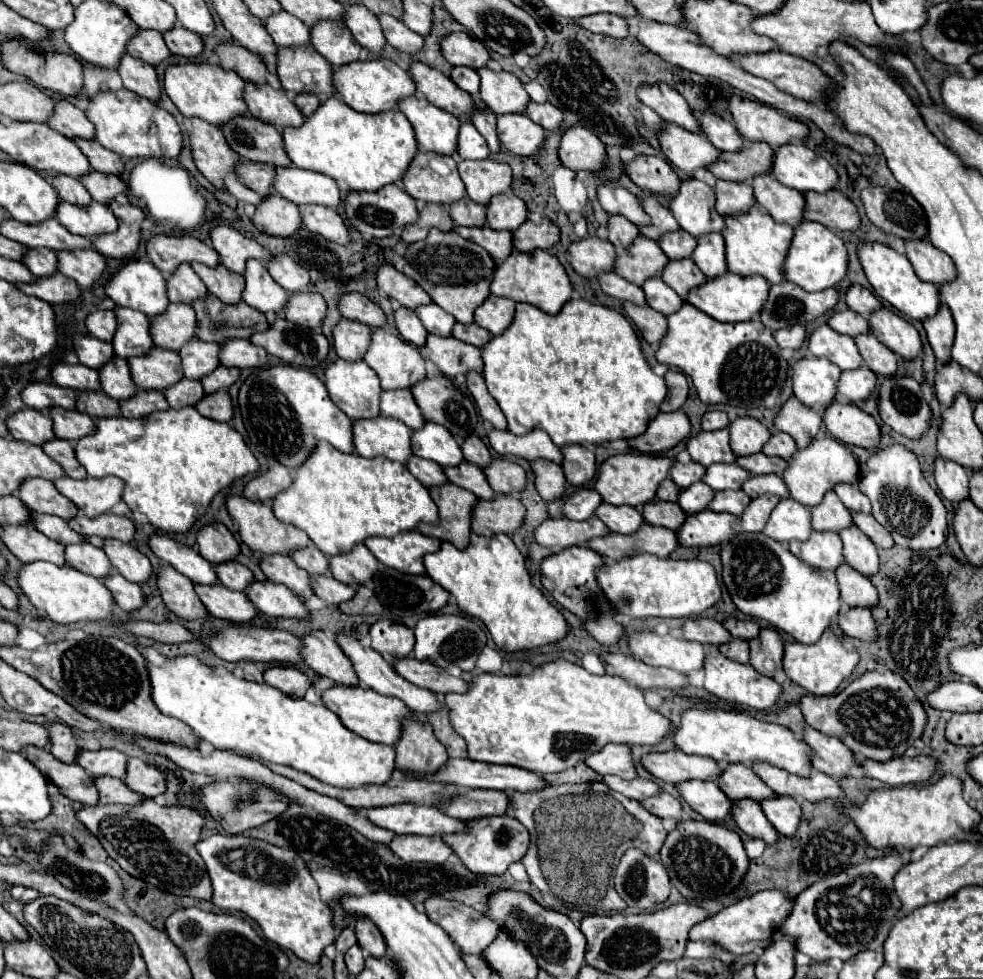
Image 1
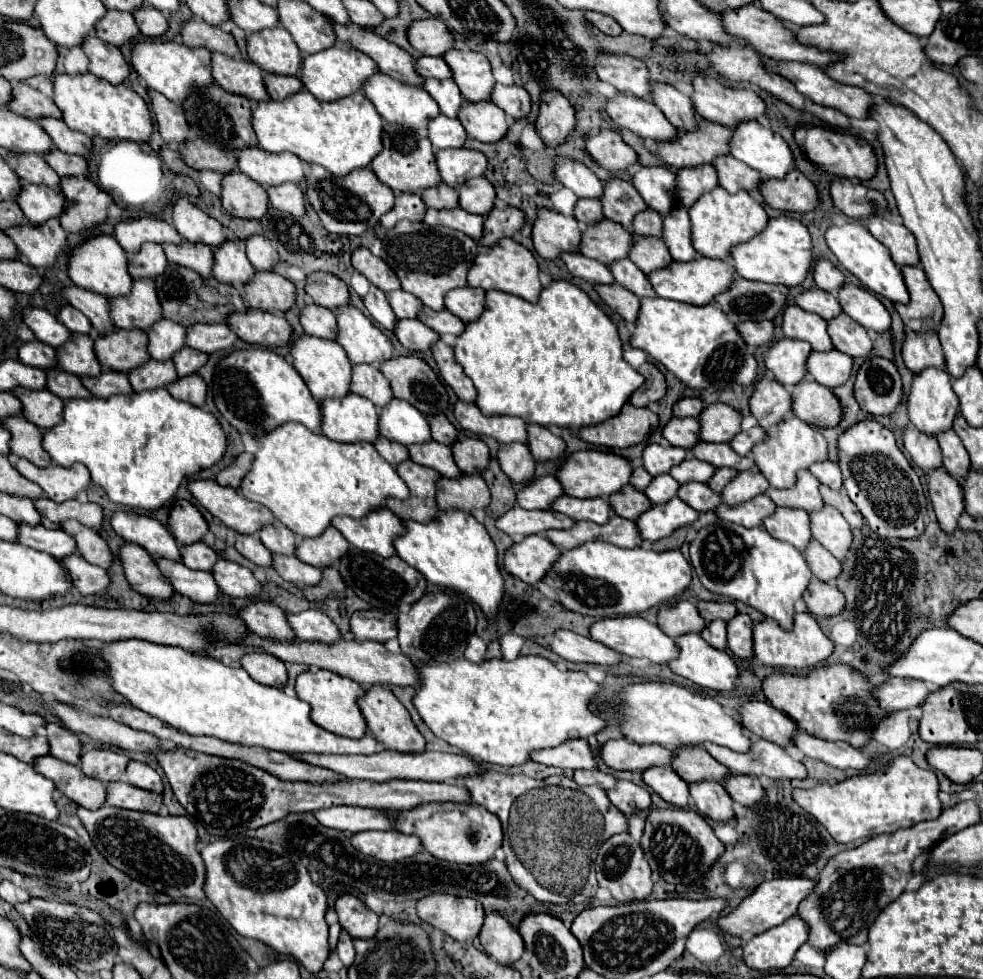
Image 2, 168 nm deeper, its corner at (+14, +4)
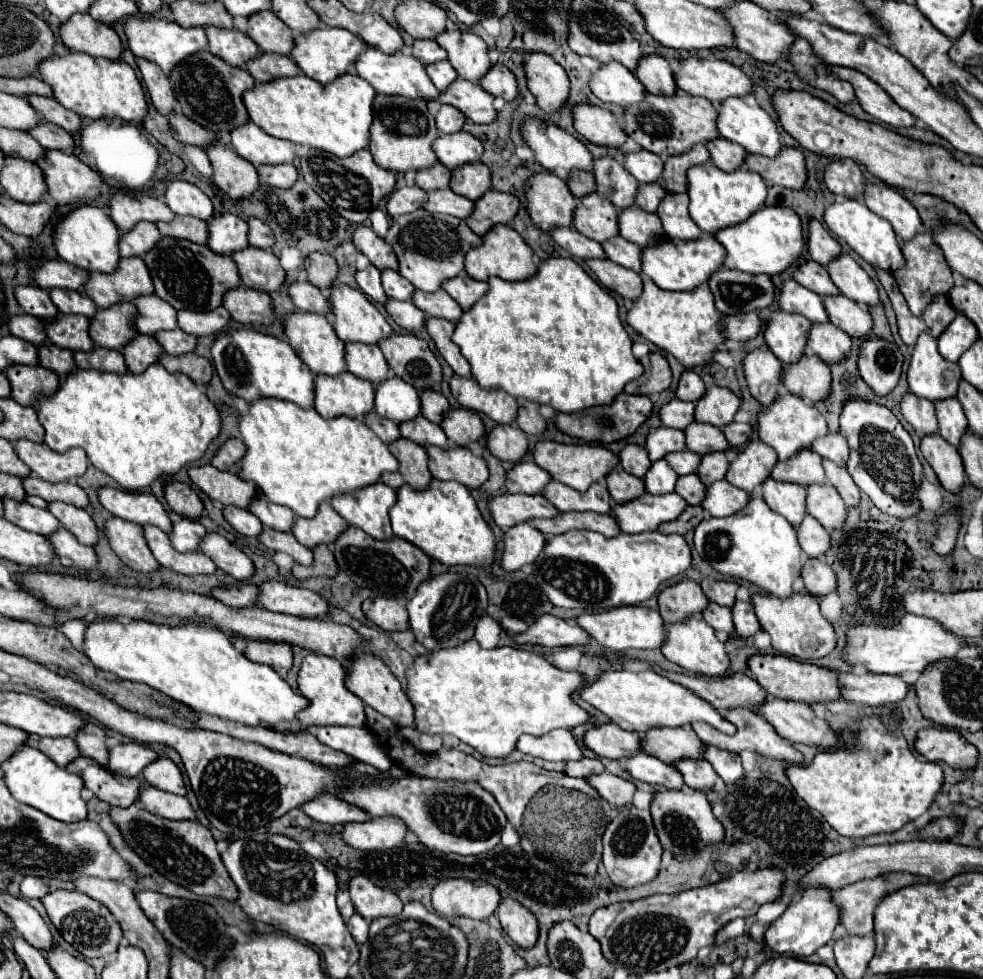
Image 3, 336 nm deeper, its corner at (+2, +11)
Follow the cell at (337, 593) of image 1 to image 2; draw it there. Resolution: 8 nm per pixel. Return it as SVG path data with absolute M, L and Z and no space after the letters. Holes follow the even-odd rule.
M273 554L273 568L279 572L279 576L287 582L293 582L297 586L317 584L321 580L321 568L307 566L295 556L277 556Z

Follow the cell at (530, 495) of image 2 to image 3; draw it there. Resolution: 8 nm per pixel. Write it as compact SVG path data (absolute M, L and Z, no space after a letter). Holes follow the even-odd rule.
M521 461L511 471L507 471L509 493L539 495L551 481L553 477L533 461Z

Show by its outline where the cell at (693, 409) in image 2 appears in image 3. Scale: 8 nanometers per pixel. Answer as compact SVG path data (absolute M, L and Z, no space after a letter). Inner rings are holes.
M685 371L681 375L679 387L677 387L677 399L697 403L703 395L705 395L705 385L703 385L701 377L697 373L693 373L693 371Z

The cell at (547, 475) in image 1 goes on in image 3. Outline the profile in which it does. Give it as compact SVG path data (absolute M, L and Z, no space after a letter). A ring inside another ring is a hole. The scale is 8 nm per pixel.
M499 425L487 435L487 447L501 461L519 463L529 451L529 439L515 425Z

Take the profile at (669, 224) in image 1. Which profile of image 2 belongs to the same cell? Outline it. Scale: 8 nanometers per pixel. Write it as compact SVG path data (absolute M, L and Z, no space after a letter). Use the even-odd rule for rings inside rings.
M617 176L603 180L603 196L599 202L603 206L603 216L621 224L625 230L631 230L633 216L647 208L635 186Z

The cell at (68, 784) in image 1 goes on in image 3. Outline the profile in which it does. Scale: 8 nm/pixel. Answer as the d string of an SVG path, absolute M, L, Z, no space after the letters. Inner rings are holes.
M77 757L67 767L69 773L75 773L83 779L85 787L95 793L101 801L117 807L129 807L137 799L139 779L121 777L115 773L109 773L109 769L97 765L89 757Z

